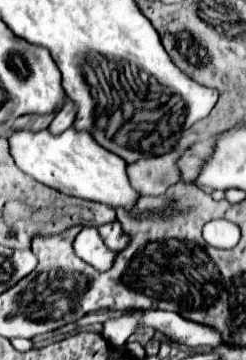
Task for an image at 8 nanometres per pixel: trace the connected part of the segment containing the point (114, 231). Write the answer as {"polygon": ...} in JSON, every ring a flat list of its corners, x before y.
{"polygon":[[115,221,115,223,107,223,107,225,99,227,97,231,99,231,103,243,105,243,111,251,121,251,121,249,127,245,127,237,123,235,119,221]]}

